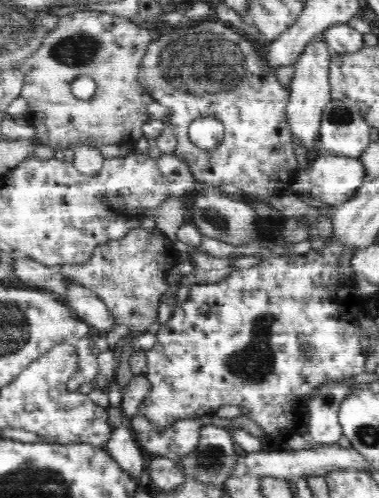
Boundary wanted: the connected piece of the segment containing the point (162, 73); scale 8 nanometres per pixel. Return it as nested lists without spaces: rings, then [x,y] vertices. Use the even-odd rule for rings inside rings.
[[[216,18],[202,23],[186,24],[185,26],[180,25],[173,28],[173,32],[167,32],[161,35],[158,39],[149,42],[147,52],[145,52],[143,60],[141,60],[141,68],[139,68],[139,71],[137,82],[139,82],[142,85],[142,88],[153,97],[153,100],[157,101],[161,106],[169,108],[170,114],[164,122],[171,128],[178,140],[176,155],[180,156],[180,158],[187,163],[187,166],[190,166],[188,169],[192,172],[195,180],[205,185],[222,186],[225,183],[231,183],[241,189],[243,187],[255,186],[275,190],[277,195],[287,193],[293,194],[292,184],[294,183],[296,172],[299,170],[299,164],[297,163],[293,145],[291,144],[291,138],[293,136],[291,129],[289,128],[289,123],[287,122],[286,106],[289,102],[290,89],[287,90],[281,86],[276,77],[276,69],[269,68],[265,61],[264,51],[243,32],[221,23]],[[205,117],[215,117],[223,123],[224,138],[221,141],[221,144],[215,146],[213,150],[203,150],[202,148],[199,148],[196,144],[193,144],[188,137],[188,128],[191,122],[195,119]]]

